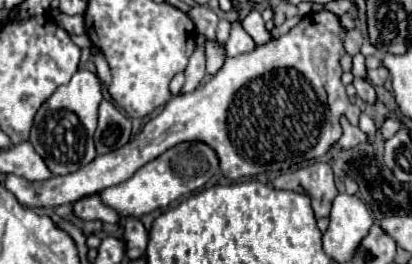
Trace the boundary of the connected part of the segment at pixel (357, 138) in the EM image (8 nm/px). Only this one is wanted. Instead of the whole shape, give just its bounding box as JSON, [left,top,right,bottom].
[337,121,367,149]

